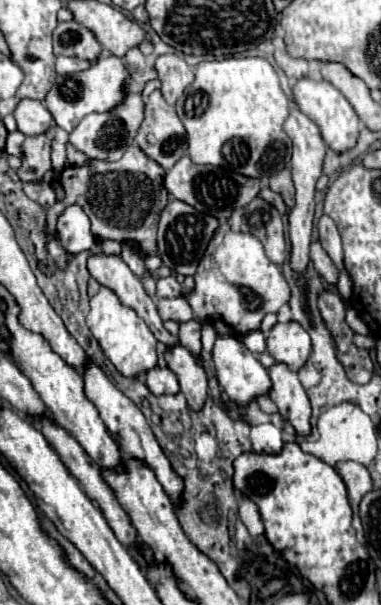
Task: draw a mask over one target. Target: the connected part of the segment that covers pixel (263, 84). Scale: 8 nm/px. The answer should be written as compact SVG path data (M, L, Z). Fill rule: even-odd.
M224 58L200 62L196 66L194 82L176 102L176 112L188 132L188 154L194 164L222 166L250 178L272 176L290 166L292 144L284 132L284 122L290 114L290 100L282 92L278 74L266 58Z

